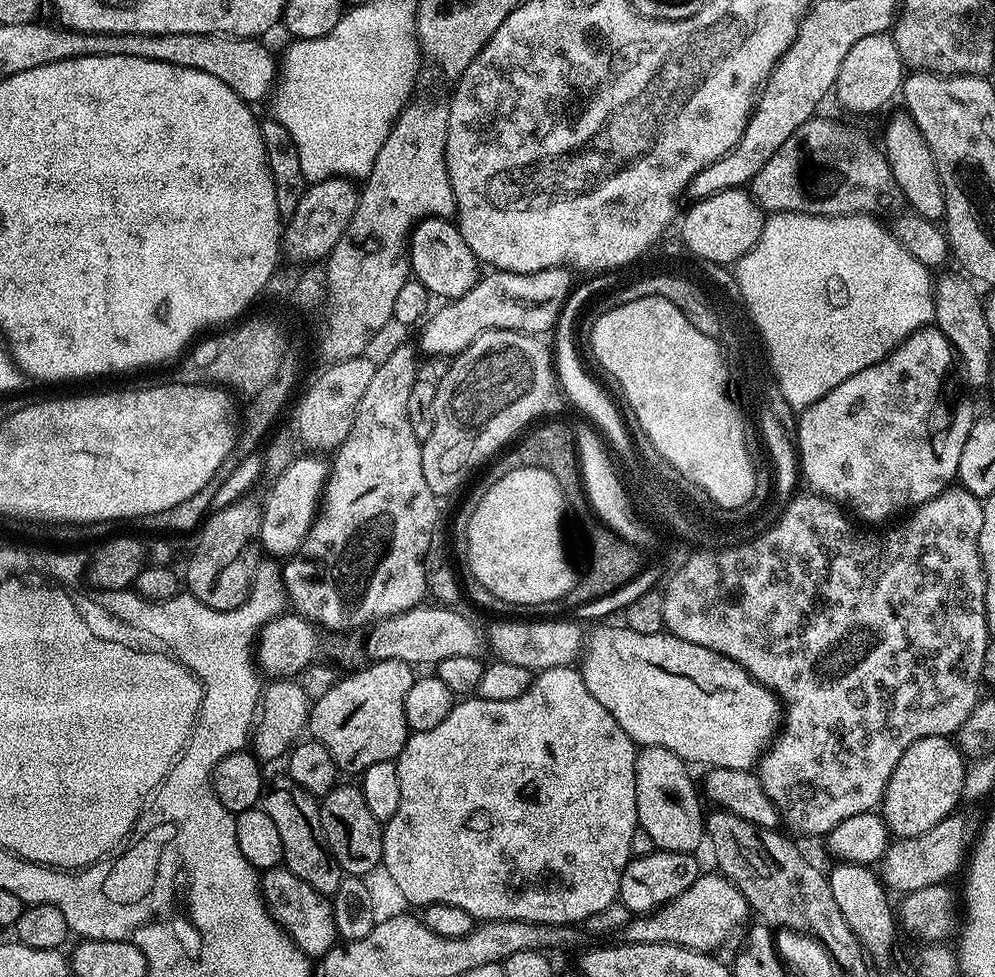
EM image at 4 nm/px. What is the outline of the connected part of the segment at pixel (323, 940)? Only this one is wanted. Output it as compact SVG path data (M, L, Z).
M286 867L263 869L260 876L260 895L272 919L287 932L288 937L310 958L325 956L338 943L332 902L329 897L318 894L314 886L306 886L302 878L298 878Z

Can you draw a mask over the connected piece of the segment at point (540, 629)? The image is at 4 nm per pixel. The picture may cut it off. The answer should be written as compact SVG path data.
M543 618L544 620L500 620L492 629L487 629L487 643L496 650L495 655L506 662L514 662L514 666L522 666L535 674L546 668L564 668L575 665L586 648L586 632L574 622L566 618Z

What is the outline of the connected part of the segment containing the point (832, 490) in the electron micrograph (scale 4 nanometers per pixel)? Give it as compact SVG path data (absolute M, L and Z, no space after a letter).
M920 328L887 359L846 378L842 386L836 386L830 394L803 409L798 416L794 444L798 449L799 471L804 480L808 479L812 487L809 489L843 506L857 521L869 520L872 526L880 526L876 524L890 519L895 512L915 510L945 491L957 479L958 458L962 458L966 434L970 434L972 421L978 416L970 405L960 404L953 410L952 417L948 417L947 406L940 404L944 375L952 362L954 364L951 342L940 329Z

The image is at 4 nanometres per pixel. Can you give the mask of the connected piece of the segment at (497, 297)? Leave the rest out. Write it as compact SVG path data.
M567 267L547 268L537 272L492 270L487 274L489 276L481 275L476 285L462 294L460 300L447 301L440 306L444 308L437 310L436 316L434 312L427 317L423 325L422 344L430 355L448 355L448 358L454 358L462 350L466 350L466 346L470 346L474 338L495 328L529 334L551 333L574 289L573 273Z

